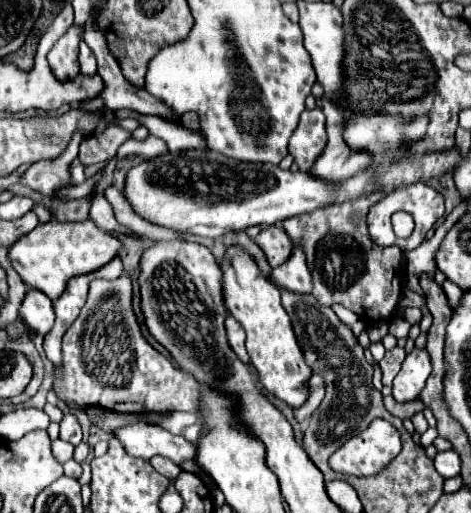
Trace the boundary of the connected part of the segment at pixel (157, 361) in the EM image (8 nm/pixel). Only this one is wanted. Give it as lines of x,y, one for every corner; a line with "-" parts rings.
123,273
113,281
91,281
89,297
81,309
81,315
63,335
61,365
53,369
55,395
81,407
99,405
121,413
197,413
199,385
195,377
147,343
131,301
131,275

